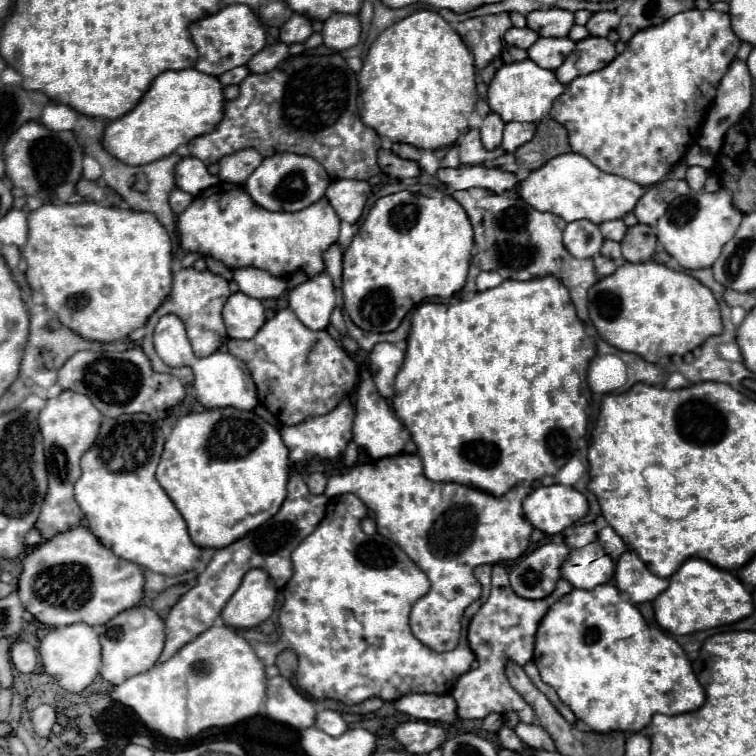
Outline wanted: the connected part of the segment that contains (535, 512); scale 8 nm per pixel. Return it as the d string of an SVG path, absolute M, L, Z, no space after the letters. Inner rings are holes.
M548 485L534 489L522 503L530 523L548 533L560 533L588 513L586 497L568 485Z

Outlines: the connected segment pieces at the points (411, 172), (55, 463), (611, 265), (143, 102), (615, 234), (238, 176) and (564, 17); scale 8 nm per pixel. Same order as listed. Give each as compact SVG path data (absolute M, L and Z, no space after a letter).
M380 149L378 151L378 165L382 167L382 171L394 179L408 179L408 177L418 177L420 175L420 167L416 161L408 161L402 159L398 155L394 155L392 151Z
M62 391L58 397L48 399L46 407L38 415L38 423L44 437L48 493L44 497L40 517L36 519L34 527L40 531L42 539L46 541L48 537L62 533L64 529L78 527L84 519L74 499L74 483L80 477L80 457L92 447L92 441L96 441L96 433L100 433L102 413L92 405L92 401L88 401L88 397L72 391Z
M596 255L594 257L594 267L596 267L596 273L600 277L606 277L606 275L612 275L616 271L618 263L612 261L612 259L608 259L608 257L604 257L604 255Z
M196 69L164 71L154 79L148 93L140 99L140 103L130 113L126 113L120 119L106 125L104 149L126 165L146 165L146 163L158 161L166 155L172 155L180 145L186 145L194 137L210 133L222 121L224 105L226 105L224 85L216 77L208 77L206 73L200 73Z
M614 219L614 221L604 221L600 225L600 231L606 239L612 239L612 241L622 241L624 233L626 233L626 225L622 219Z
M242 149L240 153L232 153L228 157L222 157L218 177L228 183L244 185L244 181L262 163L262 159L264 157L256 149Z
M558 7L532 11L526 19L528 19L528 27L534 29L540 37L566 37L574 25L574 15Z

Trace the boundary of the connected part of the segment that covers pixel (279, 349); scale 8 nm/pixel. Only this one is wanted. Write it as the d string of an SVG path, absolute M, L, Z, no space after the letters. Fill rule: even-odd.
M280 309L262 325L256 337L248 341L230 339L228 351L248 365L258 387L260 403L286 425L330 413L358 383L358 365L344 347L326 331L310 331L304 327L292 309Z

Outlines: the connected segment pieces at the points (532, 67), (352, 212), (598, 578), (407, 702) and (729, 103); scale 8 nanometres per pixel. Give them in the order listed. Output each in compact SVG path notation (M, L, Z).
M524 59L518 63L502 65L496 71L496 75L488 87L488 105L494 113L498 113L502 117L504 123L508 123L508 121L538 123L550 113L554 99L560 97L562 93L564 93L564 85L556 79L554 71L538 67L532 59Z
M338 179L338 181L330 183L326 197L342 221L356 223L364 211L370 191L372 191L372 187L368 181Z
M598 541L574 549L562 565L562 577L568 579L576 589L594 589L608 583L614 575L615 564L604 553Z
M412 693L400 697L396 709L422 721L456 721L456 703L450 695L428 695L428 693Z
M736 59L718 85L714 107L710 109L702 125L702 133L698 139L700 147L716 155L722 147L728 127L740 121L750 103L752 103L752 77L748 73L746 63Z

